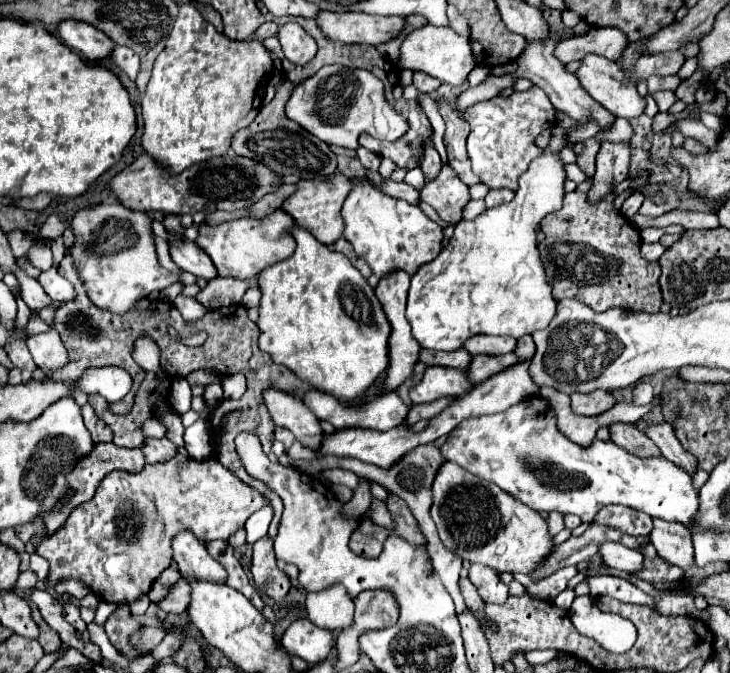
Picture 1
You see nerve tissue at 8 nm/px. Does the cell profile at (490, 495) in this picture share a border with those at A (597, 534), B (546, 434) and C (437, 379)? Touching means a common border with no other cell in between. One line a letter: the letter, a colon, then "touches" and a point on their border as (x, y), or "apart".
A: touches (544, 561)
B: touches (497, 485)
C: apart

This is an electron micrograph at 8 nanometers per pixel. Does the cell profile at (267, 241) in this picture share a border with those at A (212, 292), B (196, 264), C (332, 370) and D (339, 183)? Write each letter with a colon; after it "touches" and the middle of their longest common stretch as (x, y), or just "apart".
A: touches (237, 277)
B: touches (208, 256)
C: touches (285, 258)
D: touches (289, 215)

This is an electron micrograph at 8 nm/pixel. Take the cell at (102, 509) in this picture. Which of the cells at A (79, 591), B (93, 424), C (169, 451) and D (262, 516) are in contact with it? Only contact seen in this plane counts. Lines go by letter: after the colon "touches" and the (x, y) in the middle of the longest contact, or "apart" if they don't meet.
A: touches (74, 578)
B: apart
C: touches (161, 462)
D: touches (252, 514)

